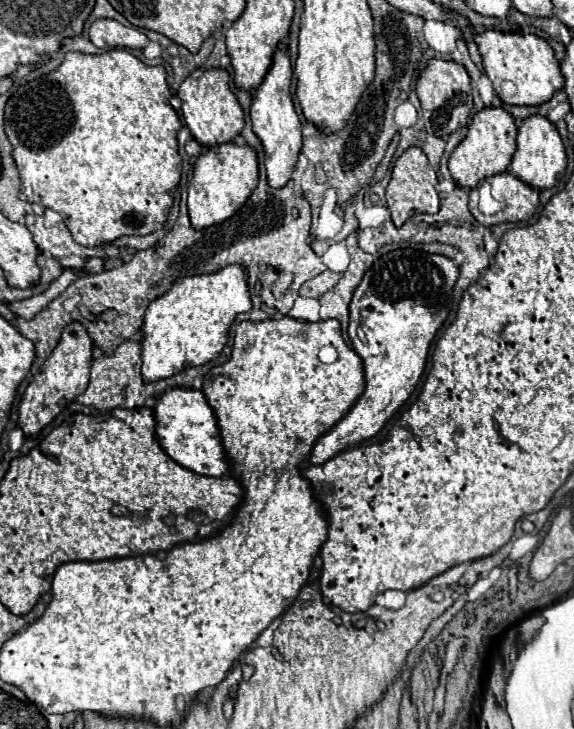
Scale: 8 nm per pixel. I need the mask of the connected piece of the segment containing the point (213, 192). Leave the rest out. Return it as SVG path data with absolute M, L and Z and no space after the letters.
M232 142L208 148L194 164L194 174L188 184L188 214L194 230L204 230L234 216L244 206L250 192L258 184L258 160L250 146L236 146Z

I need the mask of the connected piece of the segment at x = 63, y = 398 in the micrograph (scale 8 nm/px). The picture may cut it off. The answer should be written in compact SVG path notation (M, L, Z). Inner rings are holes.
M72 322L64 328L58 346L52 350L50 358L44 362L40 374L28 384L20 406L18 406L18 426L26 438L34 438L44 426L48 426L76 396L80 396L88 386L88 374L92 364L92 340L88 338L82 324Z

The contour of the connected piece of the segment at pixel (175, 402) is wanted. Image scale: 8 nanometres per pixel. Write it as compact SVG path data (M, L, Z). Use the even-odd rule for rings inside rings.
M172 388L158 398L154 408L156 414L156 436L164 452L180 466L202 474L202 476L226 476L230 474L230 462L226 458L220 430L214 410L208 406L204 394L192 388Z

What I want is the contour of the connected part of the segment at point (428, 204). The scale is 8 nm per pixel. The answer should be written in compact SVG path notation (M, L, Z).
M408 148L394 164L392 170L392 180L386 188L386 202L388 202L388 210L392 212L392 220L394 226L400 228L410 216L414 214L434 214L438 212L438 192L436 192L436 172L434 168L430 168L426 154L420 148Z

